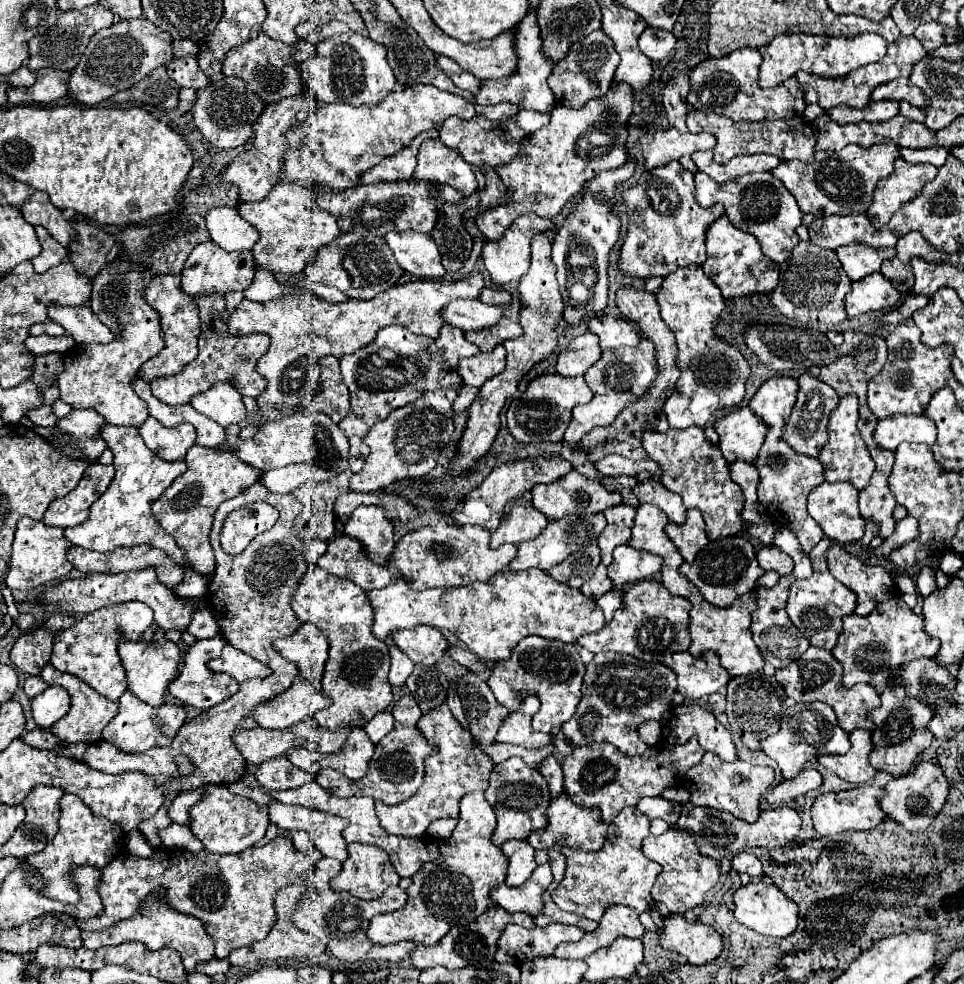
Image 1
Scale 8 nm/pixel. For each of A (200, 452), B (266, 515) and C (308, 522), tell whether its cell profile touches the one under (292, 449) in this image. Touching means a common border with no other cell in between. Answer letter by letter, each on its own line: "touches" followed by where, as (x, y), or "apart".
A: touches (245, 462)
B: apart
C: touches (329, 479)

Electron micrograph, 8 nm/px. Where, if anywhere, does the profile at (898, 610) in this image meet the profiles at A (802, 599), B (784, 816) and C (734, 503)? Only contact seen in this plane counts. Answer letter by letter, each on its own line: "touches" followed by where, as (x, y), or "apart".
A: touches (841, 629)
B: apart
C: apart

